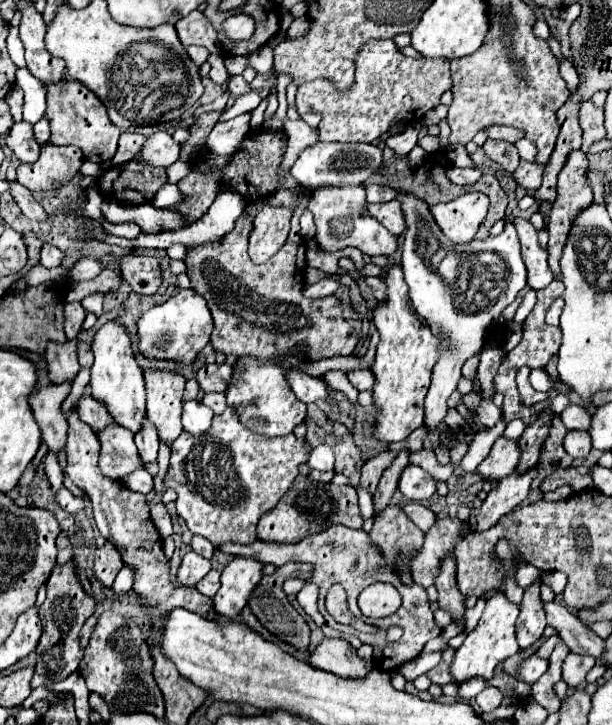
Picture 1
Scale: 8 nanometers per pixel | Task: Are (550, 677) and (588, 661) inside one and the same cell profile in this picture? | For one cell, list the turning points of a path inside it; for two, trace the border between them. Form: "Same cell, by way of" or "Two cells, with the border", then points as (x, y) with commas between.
Two cells, with the border (563, 679), (562, 666), (564, 660), (566, 659), (566, 656), (570, 652)

